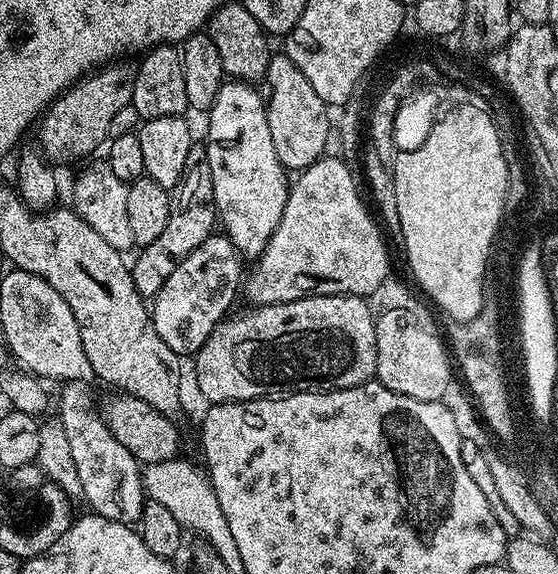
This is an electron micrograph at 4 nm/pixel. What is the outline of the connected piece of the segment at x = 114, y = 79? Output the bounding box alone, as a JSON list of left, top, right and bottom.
[39,62,136,161]

